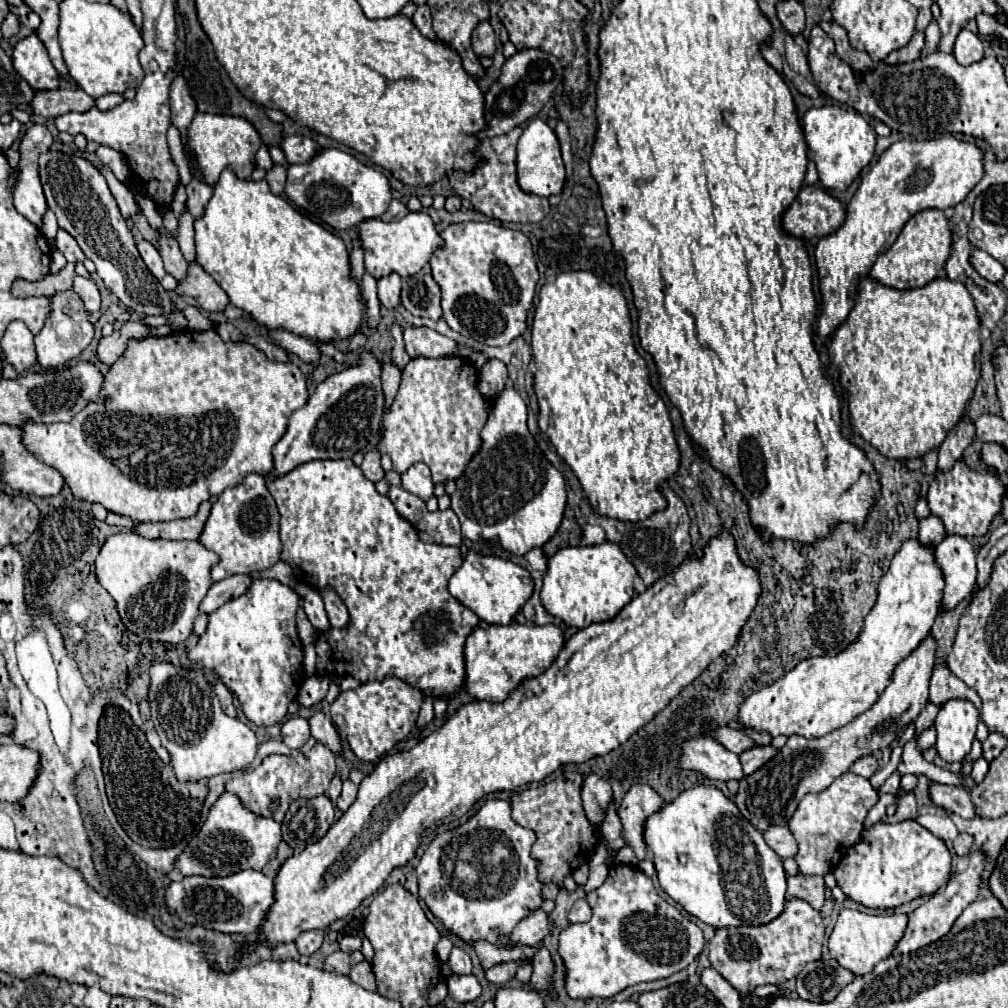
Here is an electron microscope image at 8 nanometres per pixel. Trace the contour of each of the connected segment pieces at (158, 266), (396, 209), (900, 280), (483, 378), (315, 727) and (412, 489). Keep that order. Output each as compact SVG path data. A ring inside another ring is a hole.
M140 241L138 243L138 251L140 251L140 255L142 255L142 259L144 259L146 267L148 267L148 271L160 281L166 275L166 271L164 271L162 257L160 257L158 249L152 243L148 243L148 241Z
M392 199L392 203L390 203L388 211L386 211L382 217L378 217L378 219L380 219L380 221L386 221L386 223L390 223L390 221L394 221L394 219L402 219L406 213L408 213L406 205L402 205L400 201Z
M924 209L908 219L894 245L876 259L876 263L870 269L870 277L894 289L924 287L944 267L946 259L950 257L950 247L952 247L952 229L944 211Z
M490 359L478 371L478 393L486 401L492 401L506 387L506 381L508 381L508 371L504 363L500 363L498 359Z
M316 711L310 719L310 731L312 731L312 737L316 741L320 741L322 745L326 745L332 753L340 753L340 737L338 737L338 731L332 723L332 719L328 719L322 711Z
M414 463L406 473L402 473L402 487L408 493L418 495L422 501L428 501L434 495L430 469L424 463Z

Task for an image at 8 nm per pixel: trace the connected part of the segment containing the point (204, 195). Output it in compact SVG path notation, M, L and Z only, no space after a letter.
M192 179L192 183L186 187L186 193L188 193L190 215L194 219L200 219L200 215L204 215L204 207L208 205L208 199L212 199L212 187Z

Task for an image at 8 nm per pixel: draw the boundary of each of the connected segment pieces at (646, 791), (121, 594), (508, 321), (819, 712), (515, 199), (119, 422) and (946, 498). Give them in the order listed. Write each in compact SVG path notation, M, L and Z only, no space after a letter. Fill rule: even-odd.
M634 783L620 803L618 815L622 819L624 839L640 859L644 859L648 851L644 843L644 819L660 811L660 807L664 807L664 801L644 783Z
M118 533L106 539L96 557L100 585L118 603L120 617L128 631L164 643L184 643L200 615L200 603L212 585L210 571L216 553L198 541L144 539L138 533Z
M456 223L456 225L450 225L448 229L442 231L442 239L446 241L444 249L438 249L432 259L430 259L430 265L432 265L432 277L436 279L440 291L442 291L442 319L448 323L448 327L464 337L472 337L474 341L482 343L482 345L490 345L490 347L504 347L504 343L510 343L512 339L520 337L524 331L526 331L526 319L528 319L528 311L532 309L532 299L534 299L534 291L536 291L536 283L538 283L538 269L536 269L536 261L534 261L534 253L532 253L532 245L530 245L530 239L522 233L522 231L514 231L514 229L504 229L496 223Z
M908 539L892 559L888 573L882 577L878 585L878 601L874 609L868 613L858 641L852 643L846 651L842 651L836 657L812 657L812 659L800 661L782 679L754 691L740 705L738 723L742 727L750 727L760 733L770 733L772 737L802 735L806 739L824 737L826 733L850 723L854 717L858 717L860 713L864 713L876 703L878 695L890 683L894 667L904 657L908 657L918 647L918 643L930 633L934 619L940 613L942 593L944 593L944 575L940 571L940 565L936 563L934 547L920 543L920 539Z
M514 127L510 133L504 133L500 137L482 139L478 153L482 157L486 157L488 163L478 167L476 173L472 173L472 175L452 173L448 177L452 189L456 191L456 195L460 195L462 199L468 199L478 213L482 213L490 219L502 221L502 223L538 223L550 211L548 199L526 193L518 185L518 177L516 177L516 143L518 143L520 133L522 133L522 129Z
M182 331L178 335L168 335L162 339L142 339L142 341L130 341L126 353L110 367L110 371L106 373L106 381L104 381L104 389L102 389L104 397L110 397L110 401L106 403L90 403L84 411L80 411L70 423L50 423L50 425L34 425L34 423L26 423L22 427L24 431L24 445L46 465L58 469L64 479L66 485L72 489L72 493L84 501L90 503L102 503L108 511L118 513L118 515L126 515L130 517L134 523L146 523L146 521L172 521L172 519L184 519L184 517L192 517L196 515L200 503L208 501L214 495L220 495L224 489L238 485L246 473L260 473L260 475L268 475L272 469L272 447L274 443L284 435L286 425L290 415L304 407L308 401L308 389L306 389L306 379L300 371L298 365L294 363L276 363L276 361L268 361L264 357L264 353L260 353L256 347L248 345L248 343L224 343L216 331L206 331L206 333L198 333L198 331Z
M958 459L952 469L936 471L934 481L928 489L928 505L934 515L938 515L946 527L946 533L982 537L986 535L992 519L1000 513L1004 501L1004 483L998 473L974 471L964 459Z

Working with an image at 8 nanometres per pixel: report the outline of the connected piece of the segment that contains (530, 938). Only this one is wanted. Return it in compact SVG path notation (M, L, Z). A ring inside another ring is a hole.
M542 909L532 911L526 919L522 919L508 937L508 947L538 947L542 939L550 933L552 923Z

